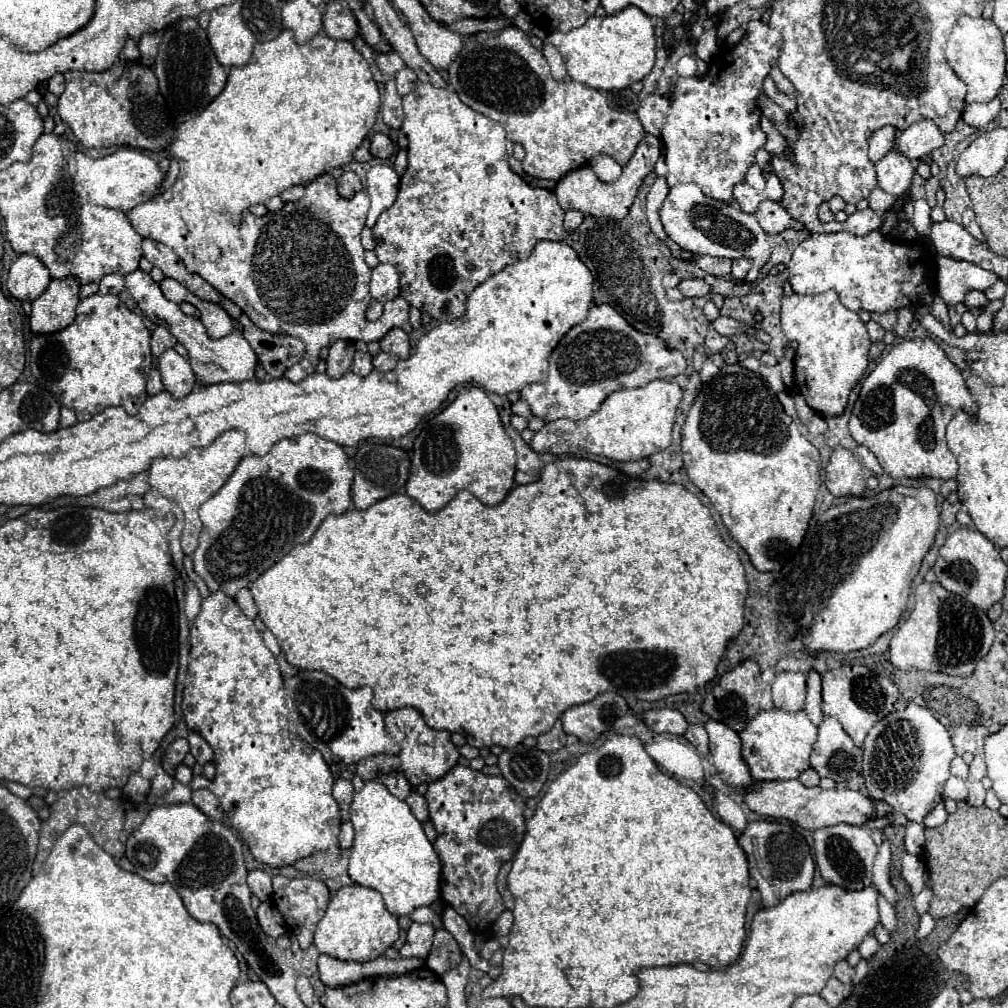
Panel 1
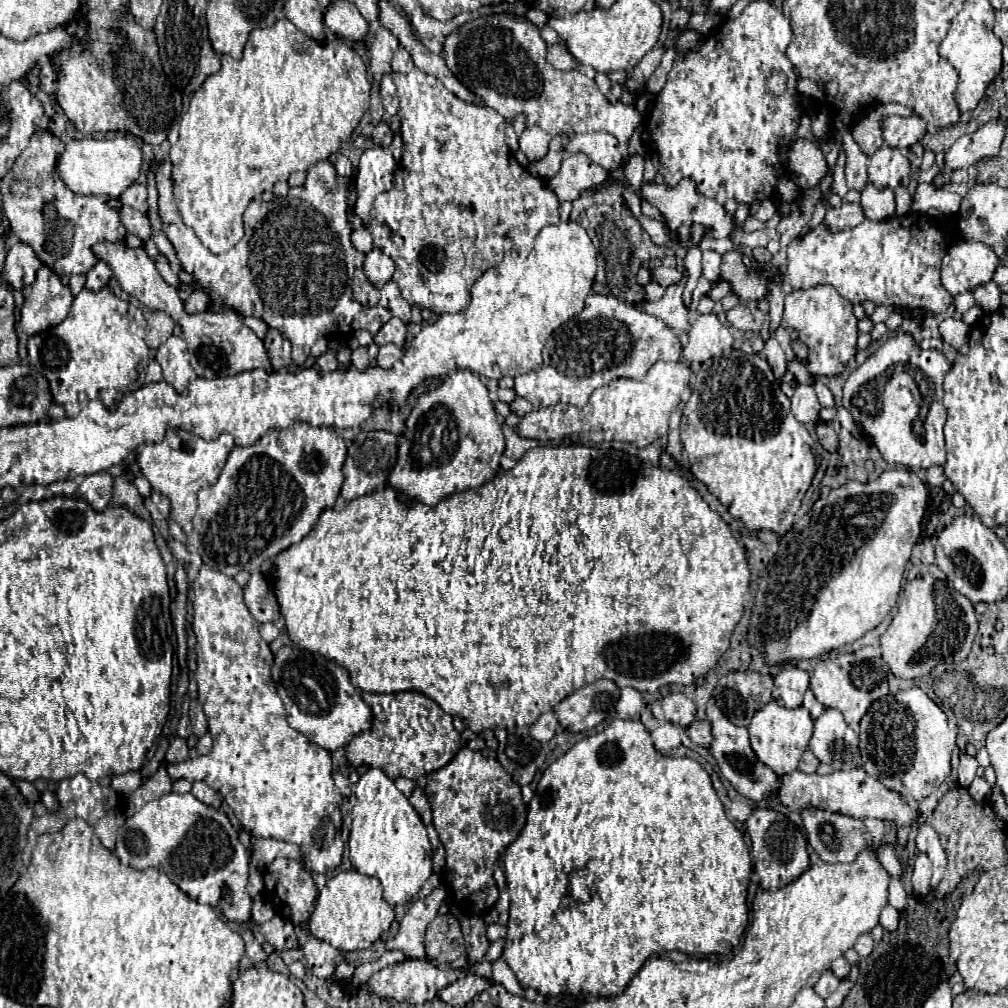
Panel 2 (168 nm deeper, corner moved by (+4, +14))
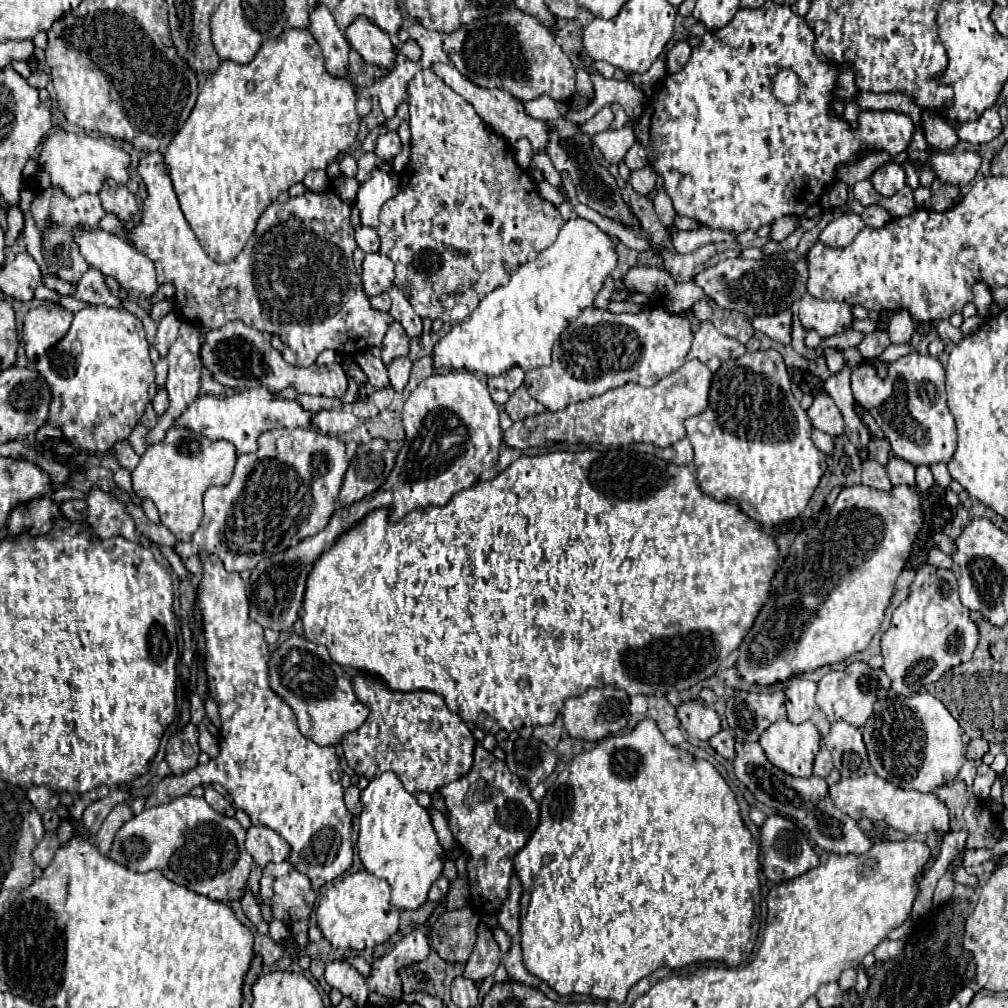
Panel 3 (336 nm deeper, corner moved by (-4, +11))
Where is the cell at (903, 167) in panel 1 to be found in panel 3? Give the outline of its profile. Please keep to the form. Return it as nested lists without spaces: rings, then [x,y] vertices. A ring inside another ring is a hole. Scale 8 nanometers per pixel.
[[[890,161],[880,165],[874,175],[870,177],[874,189],[882,195],[882,197],[892,197],[896,191],[906,187],[906,173],[902,169],[900,163]]]

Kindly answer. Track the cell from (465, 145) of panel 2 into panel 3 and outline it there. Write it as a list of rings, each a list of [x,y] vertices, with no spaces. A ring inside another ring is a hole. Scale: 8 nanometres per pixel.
[[[422,69],[418,71],[410,83],[408,83],[408,99],[406,103],[409,106],[409,127],[412,131],[412,155],[410,155],[410,163],[406,165],[406,169],[400,173],[400,193],[392,199],[388,199],[384,205],[382,205],[382,211],[380,211],[380,225],[378,225],[378,237],[382,241],[382,247],[380,247],[380,253],[390,257],[396,265],[396,279],[394,279],[394,285],[404,291],[406,299],[412,303],[414,311],[420,315],[420,317],[428,317],[428,319],[442,319],[444,323],[458,323],[462,319],[468,317],[468,313],[472,309],[478,307],[480,299],[484,295],[488,295],[492,289],[500,287],[500,285],[506,285],[510,281],[510,275],[518,269],[518,265],[526,263],[526,261],[532,261],[540,251],[544,251],[548,245],[552,245],[552,241],[556,239],[556,233],[558,229],[564,225],[564,219],[560,215],[560,211],[544,201],[536,189],[536,181],[532,179],[532,175],[528,171],[524,171],[522,167],[516,165],[514,161],[514,153],[512,153],[512,147],[508,141],[504,141],[504,137],[500,137],[498,133],[492,131],[490,125],[486,125],[482,121],[482,117],[474,111],[474,107],[464,101],[458,93],[454,93],[440,77],[436,77],[430,69]]]

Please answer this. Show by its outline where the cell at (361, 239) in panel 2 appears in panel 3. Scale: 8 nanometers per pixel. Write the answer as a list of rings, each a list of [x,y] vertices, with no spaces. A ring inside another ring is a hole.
[[[358,227],[356,229],[356,243],[364,253],[376,253],[380,249],[380,237],[372,227]]]

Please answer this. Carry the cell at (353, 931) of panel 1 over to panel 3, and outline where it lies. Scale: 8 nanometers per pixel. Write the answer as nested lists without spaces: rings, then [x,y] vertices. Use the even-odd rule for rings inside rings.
[[[368,871],[348,873],[334,879],[320,899],[316,917],[322,935],[332,943],[332,947],[352,951],[374,949],[376,945],[388,941],[399,930],[400,924],[400,911],[390,905],[388,881],[378,879]]]

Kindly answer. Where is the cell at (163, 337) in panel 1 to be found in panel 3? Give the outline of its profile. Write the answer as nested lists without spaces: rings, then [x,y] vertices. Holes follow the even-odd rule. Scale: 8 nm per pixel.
[[[170,311],[160,323],[158,323],[158,333],[154,337],[154,347],[160,353],[160,357],[166,357],[170,345],[176,341],[178,337],[178,329],[180,329],[180,315],[176,311]]]

